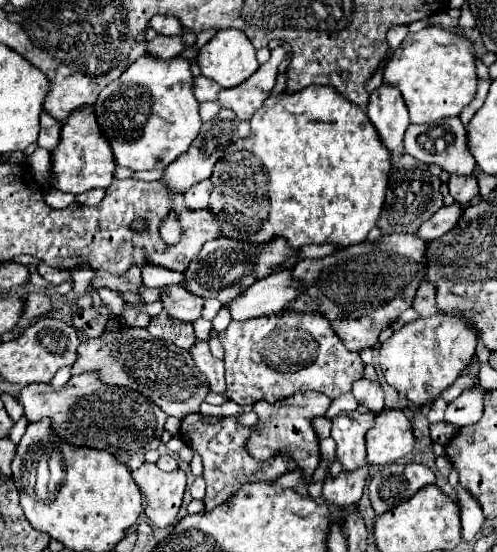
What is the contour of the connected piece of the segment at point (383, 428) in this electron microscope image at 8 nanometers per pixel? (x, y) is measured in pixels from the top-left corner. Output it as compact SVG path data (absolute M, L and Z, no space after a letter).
M386 409L374 419L374 427L366 433L366 449L370 465L388 465L406 457L414 447L410 421L400 409Z

